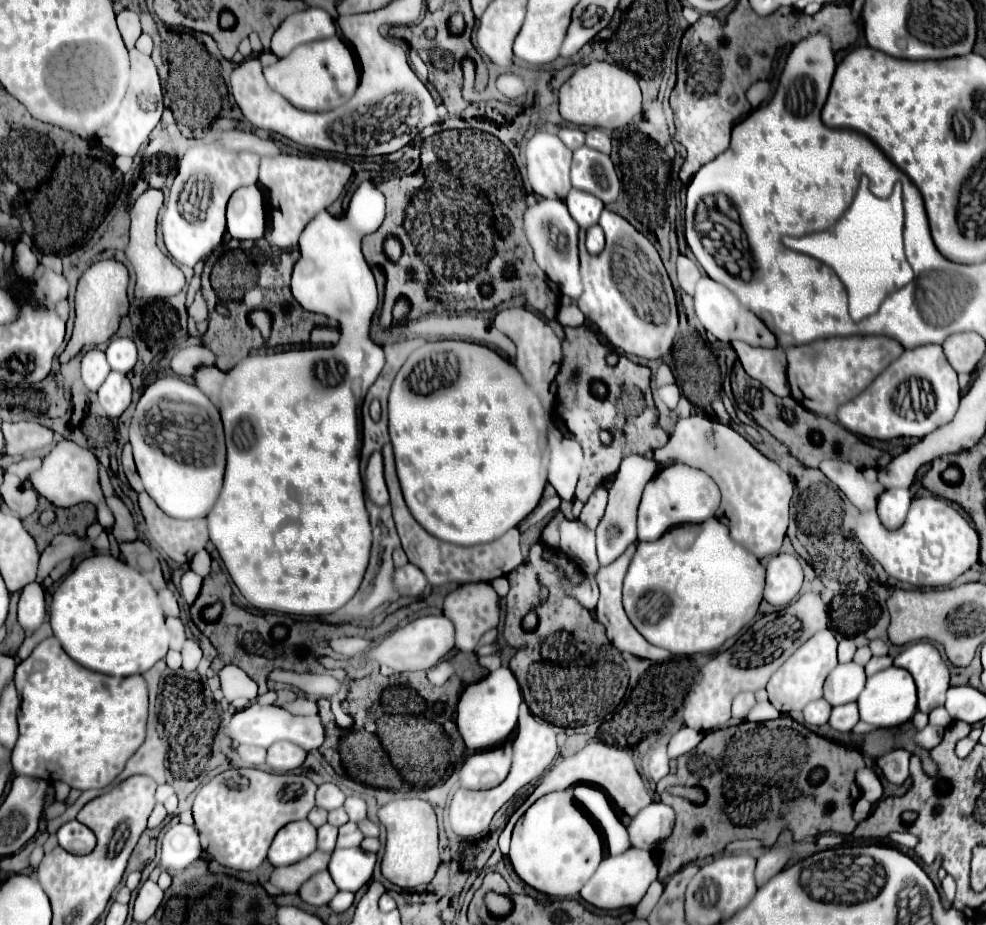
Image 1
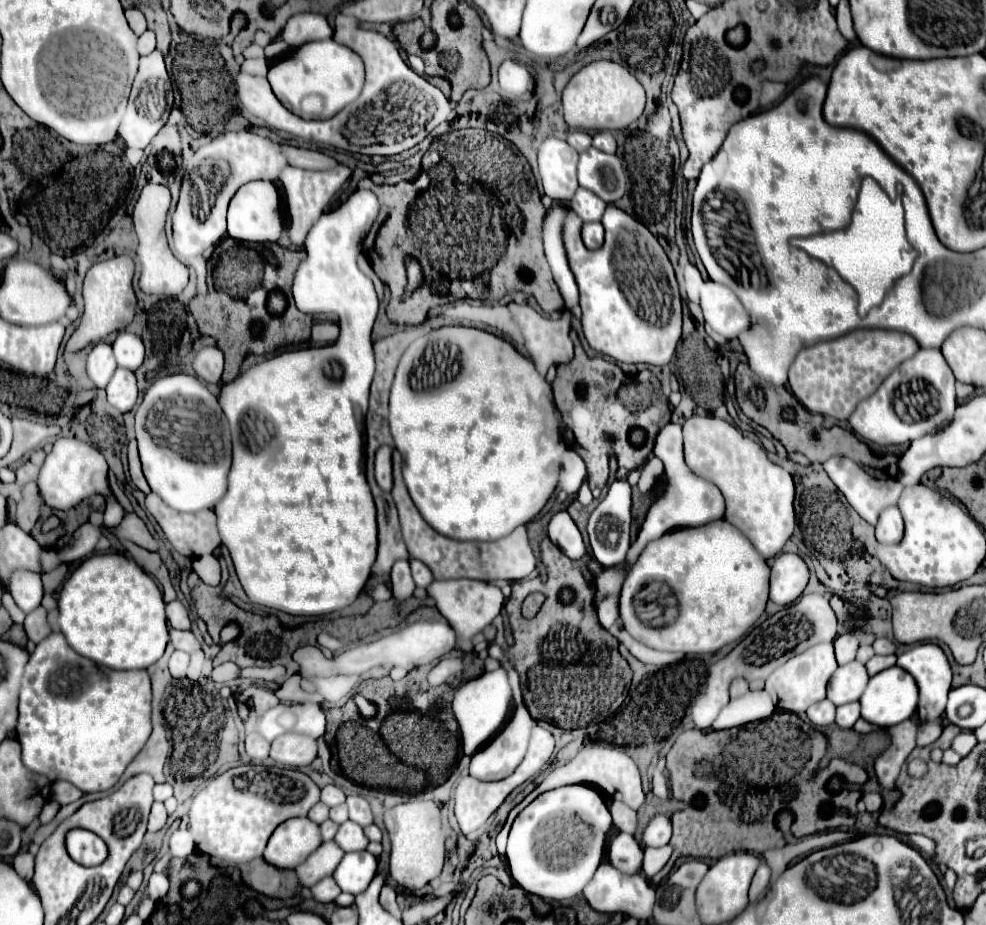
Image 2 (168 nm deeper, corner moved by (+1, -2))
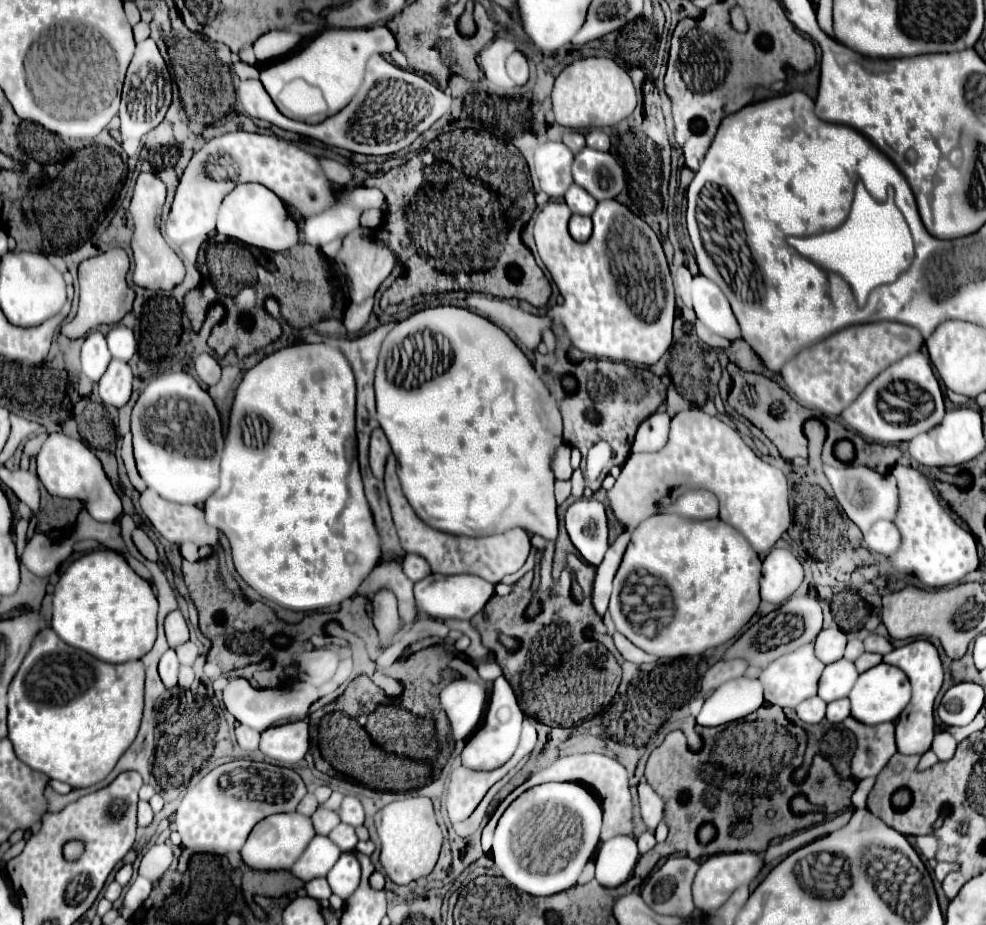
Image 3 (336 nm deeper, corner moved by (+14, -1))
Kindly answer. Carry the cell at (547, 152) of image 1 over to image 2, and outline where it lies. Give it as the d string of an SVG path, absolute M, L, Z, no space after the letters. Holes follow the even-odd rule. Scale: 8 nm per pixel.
M549 137L539 147L539 173L545 195L555 201L569 201L577 183L577 161L579 153L563 139Z

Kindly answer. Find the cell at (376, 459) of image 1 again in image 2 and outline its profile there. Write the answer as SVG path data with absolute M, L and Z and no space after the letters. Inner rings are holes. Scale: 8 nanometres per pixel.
M383 445L375 455L375 479L379 481L379 487L387 489L387 491L391 491L391 487L393 487L391 453L393 453L393 447Z

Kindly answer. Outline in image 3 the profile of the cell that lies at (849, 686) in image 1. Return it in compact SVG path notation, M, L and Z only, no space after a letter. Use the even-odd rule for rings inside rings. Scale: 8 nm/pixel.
M842 658L838 662L832 662L824 668L820 684L818 684L818 696L824 702L834 702L838 698L846 698L858 678L858 670L854 662Z

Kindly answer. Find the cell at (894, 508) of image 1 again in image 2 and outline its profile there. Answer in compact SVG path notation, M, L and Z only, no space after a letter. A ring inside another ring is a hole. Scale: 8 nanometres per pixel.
M889 507L881 513L879 523L875 527L875 535L879 543L895 545L903 539L903 519L897 507Z

